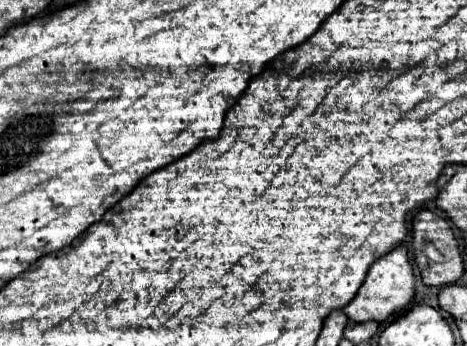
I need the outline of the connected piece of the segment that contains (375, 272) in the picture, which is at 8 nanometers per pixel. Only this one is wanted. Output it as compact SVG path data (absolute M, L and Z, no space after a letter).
M397 246L395 250L385 254L385 258L371 264L363 286L359 288L357 296L343 308L343 312L353 322L371 322L371 320L385 322L389 318L399 316L401 312L407 312L411 308L411 304L413 304L413 298L415 298L413 268L409 264L405 246Z

